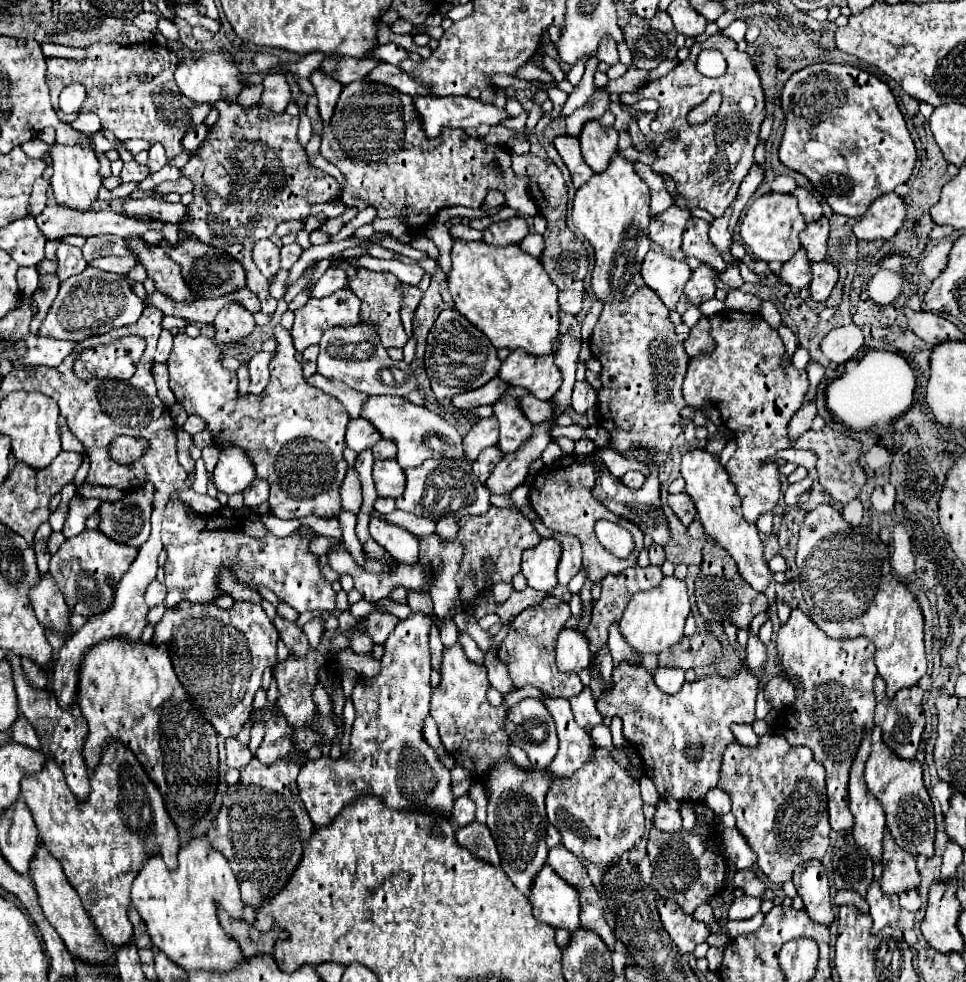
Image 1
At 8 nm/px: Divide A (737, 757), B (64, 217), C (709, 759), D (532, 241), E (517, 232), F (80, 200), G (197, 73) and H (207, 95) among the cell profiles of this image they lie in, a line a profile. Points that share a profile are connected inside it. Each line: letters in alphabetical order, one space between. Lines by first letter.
A
B
C
D
E
F
G H

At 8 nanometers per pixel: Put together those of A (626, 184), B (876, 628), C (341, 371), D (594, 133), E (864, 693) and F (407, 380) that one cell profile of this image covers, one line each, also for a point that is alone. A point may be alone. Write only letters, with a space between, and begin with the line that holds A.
A
B
C F
D
E

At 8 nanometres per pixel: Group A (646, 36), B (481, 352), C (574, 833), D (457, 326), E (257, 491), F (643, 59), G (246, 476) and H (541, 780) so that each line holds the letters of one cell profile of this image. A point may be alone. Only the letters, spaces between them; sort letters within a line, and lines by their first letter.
A F
B D
C
E
G
H

